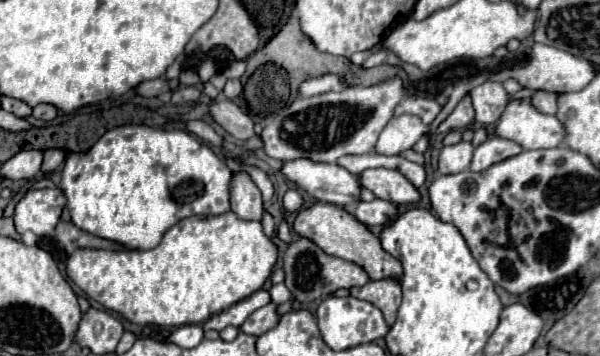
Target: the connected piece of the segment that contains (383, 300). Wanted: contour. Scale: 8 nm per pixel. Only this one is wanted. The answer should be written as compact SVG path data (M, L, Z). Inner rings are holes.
M394 279L370 281L364 287L352 287L350 295L376 305L382 311L386 323L394 325L396 311L398 311L400 303L402 303L402 291L400 291L398 281L394 281Z

